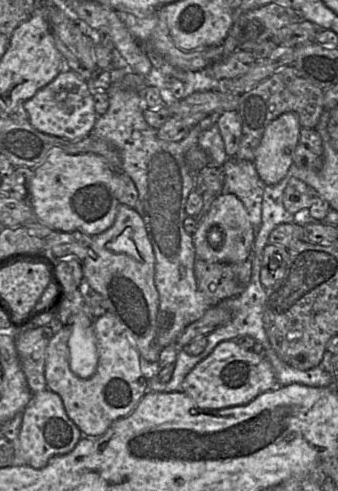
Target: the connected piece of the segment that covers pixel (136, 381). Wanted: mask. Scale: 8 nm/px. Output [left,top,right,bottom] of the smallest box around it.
[45,311,150,436]

